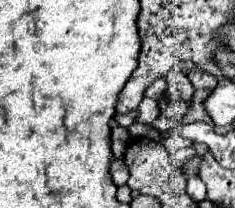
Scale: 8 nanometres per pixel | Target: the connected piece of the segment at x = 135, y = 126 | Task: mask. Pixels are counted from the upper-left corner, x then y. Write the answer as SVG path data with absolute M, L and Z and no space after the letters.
M139 122L133 123L129 128L129 133L132 137L148 137L159 141L162 139L162 134L154 127L150 127L148 125L144 125Z

